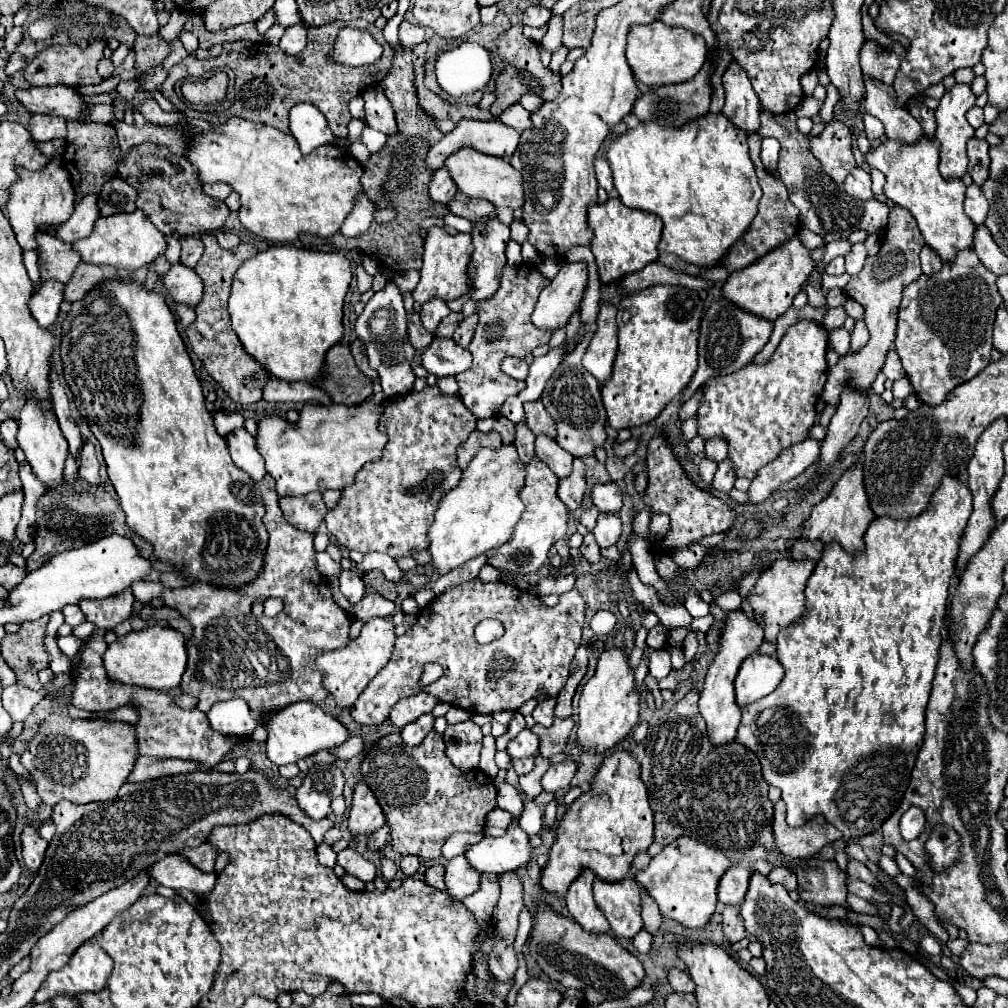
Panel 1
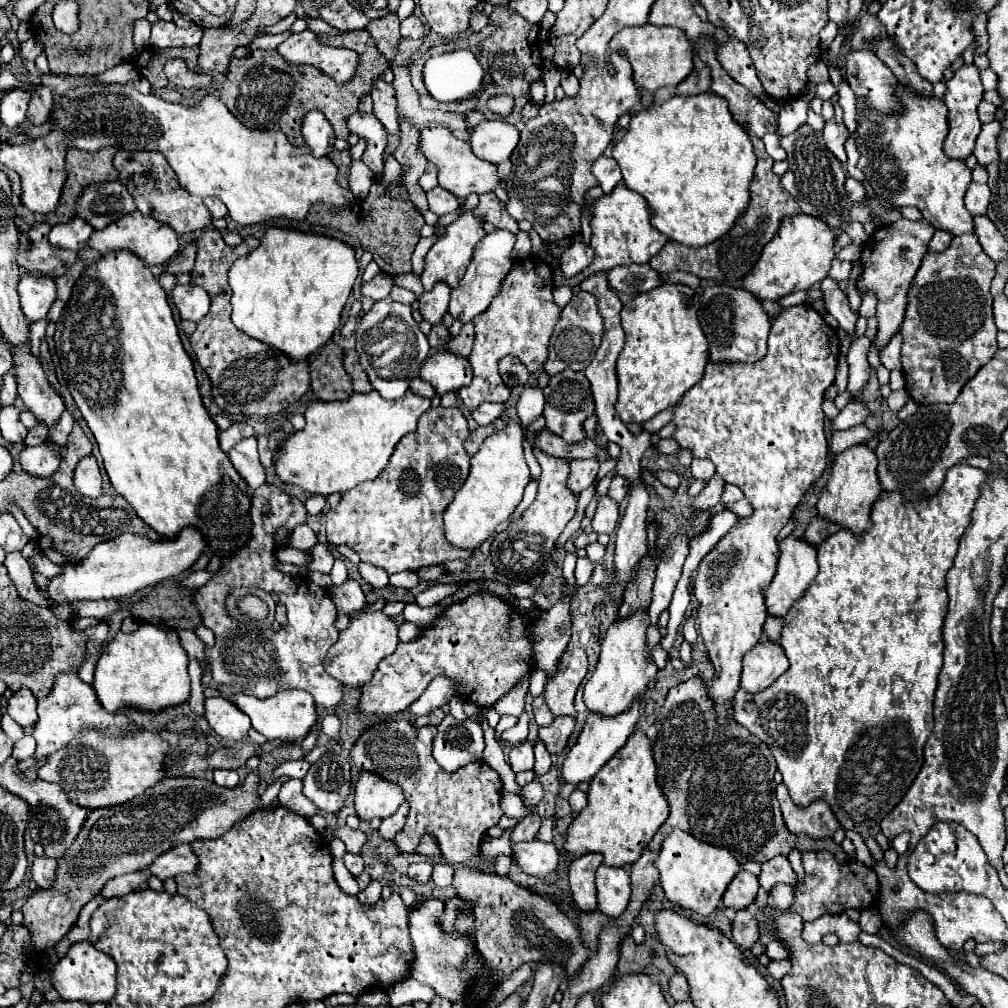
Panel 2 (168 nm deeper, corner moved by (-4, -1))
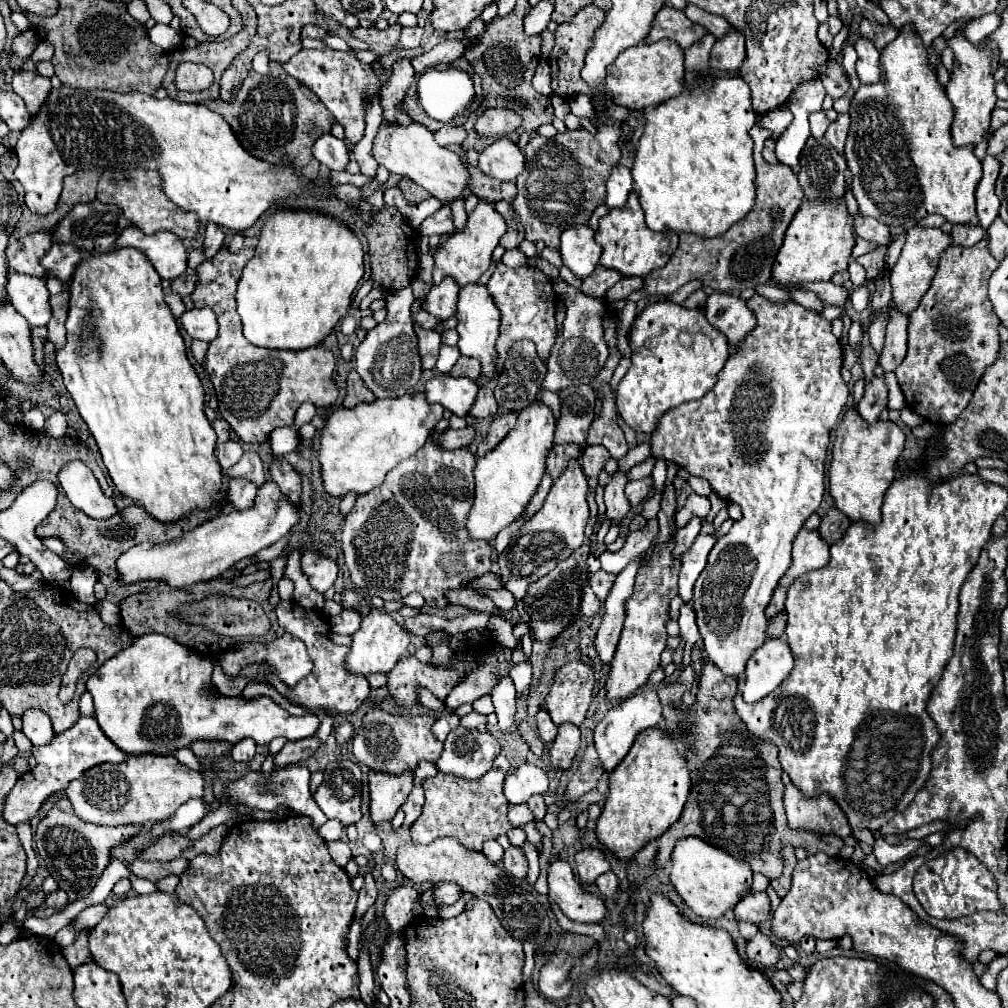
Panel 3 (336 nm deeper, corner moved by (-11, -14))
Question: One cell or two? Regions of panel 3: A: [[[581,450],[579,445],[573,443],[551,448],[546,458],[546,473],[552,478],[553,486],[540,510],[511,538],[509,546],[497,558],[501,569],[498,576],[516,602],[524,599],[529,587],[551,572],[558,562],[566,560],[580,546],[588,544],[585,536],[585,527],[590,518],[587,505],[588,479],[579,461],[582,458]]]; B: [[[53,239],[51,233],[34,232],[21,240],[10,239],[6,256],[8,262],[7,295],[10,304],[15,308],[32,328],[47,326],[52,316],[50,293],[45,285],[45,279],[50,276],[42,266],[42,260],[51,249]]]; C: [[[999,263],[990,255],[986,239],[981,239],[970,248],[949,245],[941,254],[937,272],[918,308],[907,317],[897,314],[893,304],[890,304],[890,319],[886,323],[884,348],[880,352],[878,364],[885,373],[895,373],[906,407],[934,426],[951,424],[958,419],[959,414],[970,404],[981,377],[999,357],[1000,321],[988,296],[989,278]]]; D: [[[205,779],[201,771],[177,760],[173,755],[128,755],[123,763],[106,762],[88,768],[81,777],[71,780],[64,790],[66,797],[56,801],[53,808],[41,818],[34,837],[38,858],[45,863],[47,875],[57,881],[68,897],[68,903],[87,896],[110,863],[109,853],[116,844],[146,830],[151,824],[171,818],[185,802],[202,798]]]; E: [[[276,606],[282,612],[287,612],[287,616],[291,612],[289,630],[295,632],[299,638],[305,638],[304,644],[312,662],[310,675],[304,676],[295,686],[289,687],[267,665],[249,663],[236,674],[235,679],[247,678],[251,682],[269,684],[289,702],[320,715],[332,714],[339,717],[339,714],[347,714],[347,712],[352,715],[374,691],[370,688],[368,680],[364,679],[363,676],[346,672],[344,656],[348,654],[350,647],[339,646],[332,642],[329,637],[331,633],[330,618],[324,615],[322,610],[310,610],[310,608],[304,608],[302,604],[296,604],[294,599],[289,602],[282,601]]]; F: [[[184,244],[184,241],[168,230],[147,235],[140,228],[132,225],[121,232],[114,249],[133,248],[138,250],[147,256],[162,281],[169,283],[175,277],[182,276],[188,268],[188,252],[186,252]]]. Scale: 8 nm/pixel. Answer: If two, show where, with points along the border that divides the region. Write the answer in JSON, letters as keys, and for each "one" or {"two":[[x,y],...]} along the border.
{"A":{"two":[[578,460],[573,458],[553,481]]},"B":{"two":[[8,269],[26,274],[44,279]]},"C":{"two":[[908,317],[906,354],[894,371]]},"D":{"two":[[66,796],[72,810],[87,821],[108,826],[146,826]]},"E":"one","F":"one"}

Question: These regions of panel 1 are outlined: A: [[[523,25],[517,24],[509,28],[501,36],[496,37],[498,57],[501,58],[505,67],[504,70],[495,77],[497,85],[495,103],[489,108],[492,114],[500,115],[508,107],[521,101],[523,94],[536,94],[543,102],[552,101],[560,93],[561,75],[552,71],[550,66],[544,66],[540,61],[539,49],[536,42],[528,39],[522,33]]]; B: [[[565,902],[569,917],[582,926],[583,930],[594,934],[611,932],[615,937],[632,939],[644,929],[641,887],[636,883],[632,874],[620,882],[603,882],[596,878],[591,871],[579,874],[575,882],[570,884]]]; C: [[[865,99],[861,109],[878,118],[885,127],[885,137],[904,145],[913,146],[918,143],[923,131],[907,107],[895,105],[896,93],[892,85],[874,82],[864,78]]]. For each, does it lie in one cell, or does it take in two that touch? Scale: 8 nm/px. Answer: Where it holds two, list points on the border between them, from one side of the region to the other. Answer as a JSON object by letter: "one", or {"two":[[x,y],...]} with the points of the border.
{"A":"one","B":{"two":[[597,879],[592,884],[593,900],[609,925],[610,931]]},"C":"one"}

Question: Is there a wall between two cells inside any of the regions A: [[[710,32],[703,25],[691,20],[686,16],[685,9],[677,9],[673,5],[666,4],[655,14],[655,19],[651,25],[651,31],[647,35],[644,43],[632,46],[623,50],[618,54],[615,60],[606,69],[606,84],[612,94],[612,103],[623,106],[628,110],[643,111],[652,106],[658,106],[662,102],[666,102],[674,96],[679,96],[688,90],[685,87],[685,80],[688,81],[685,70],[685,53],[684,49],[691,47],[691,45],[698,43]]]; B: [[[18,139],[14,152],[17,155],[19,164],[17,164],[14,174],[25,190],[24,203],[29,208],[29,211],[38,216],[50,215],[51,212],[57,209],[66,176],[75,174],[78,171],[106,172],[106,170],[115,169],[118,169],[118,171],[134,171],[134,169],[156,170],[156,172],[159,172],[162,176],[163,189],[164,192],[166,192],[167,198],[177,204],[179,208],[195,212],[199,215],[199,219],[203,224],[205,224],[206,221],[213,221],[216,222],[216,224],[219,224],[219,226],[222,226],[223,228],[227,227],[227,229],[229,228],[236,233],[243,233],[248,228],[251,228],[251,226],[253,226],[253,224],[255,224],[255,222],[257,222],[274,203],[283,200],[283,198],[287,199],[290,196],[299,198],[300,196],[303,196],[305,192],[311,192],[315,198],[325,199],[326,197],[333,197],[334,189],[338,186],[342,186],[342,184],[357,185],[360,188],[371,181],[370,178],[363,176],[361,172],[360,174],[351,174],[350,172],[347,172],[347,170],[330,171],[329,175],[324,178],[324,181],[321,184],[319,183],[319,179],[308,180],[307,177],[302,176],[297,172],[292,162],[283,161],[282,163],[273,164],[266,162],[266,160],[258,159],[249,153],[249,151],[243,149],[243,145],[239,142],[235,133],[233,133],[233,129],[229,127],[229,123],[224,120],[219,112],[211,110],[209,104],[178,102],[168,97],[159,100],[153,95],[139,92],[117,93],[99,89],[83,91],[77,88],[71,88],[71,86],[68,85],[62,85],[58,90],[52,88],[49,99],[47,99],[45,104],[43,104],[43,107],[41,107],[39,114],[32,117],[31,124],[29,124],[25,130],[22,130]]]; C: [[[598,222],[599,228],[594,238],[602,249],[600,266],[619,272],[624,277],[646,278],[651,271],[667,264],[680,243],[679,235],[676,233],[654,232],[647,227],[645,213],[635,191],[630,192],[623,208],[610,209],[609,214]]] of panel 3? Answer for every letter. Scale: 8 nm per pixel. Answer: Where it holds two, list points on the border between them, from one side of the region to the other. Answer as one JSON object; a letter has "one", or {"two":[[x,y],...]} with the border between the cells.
{"A":{"two":[[645,42],[650,43],[662,37],[669,37],[683,49]]},"B":"one","C":"one"}

